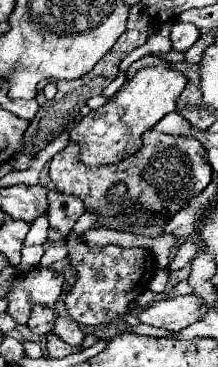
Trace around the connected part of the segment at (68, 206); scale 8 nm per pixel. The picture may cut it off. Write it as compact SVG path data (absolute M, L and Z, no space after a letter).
M48 190L48 218L50 226L56 226L62 234L68 234L76 220L84 214L84 204L80 202L78 196L72 194L62 194L58 190Z

